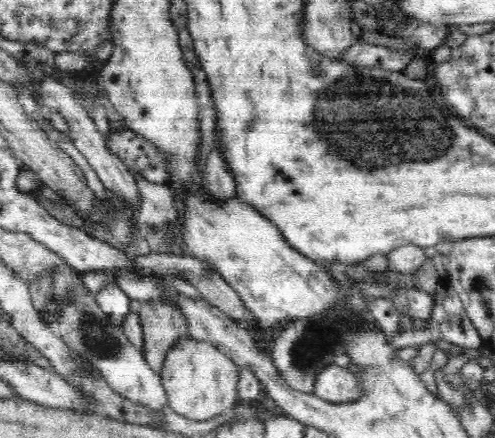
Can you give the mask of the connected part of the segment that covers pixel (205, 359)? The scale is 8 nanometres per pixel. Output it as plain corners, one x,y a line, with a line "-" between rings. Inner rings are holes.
188,333
168,351
161,383
167,393
170,408
188,419
206,421
238,404
238,377
239,367
224,352
211,343
192,339

